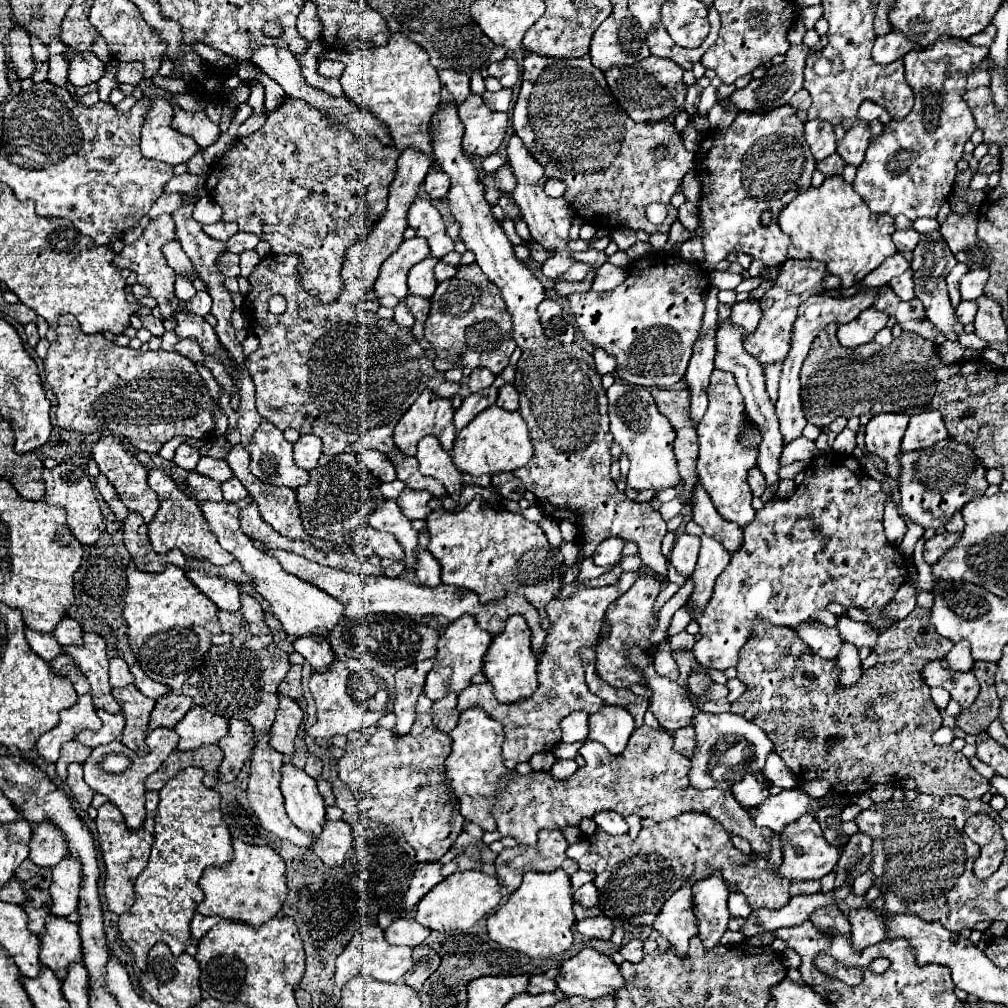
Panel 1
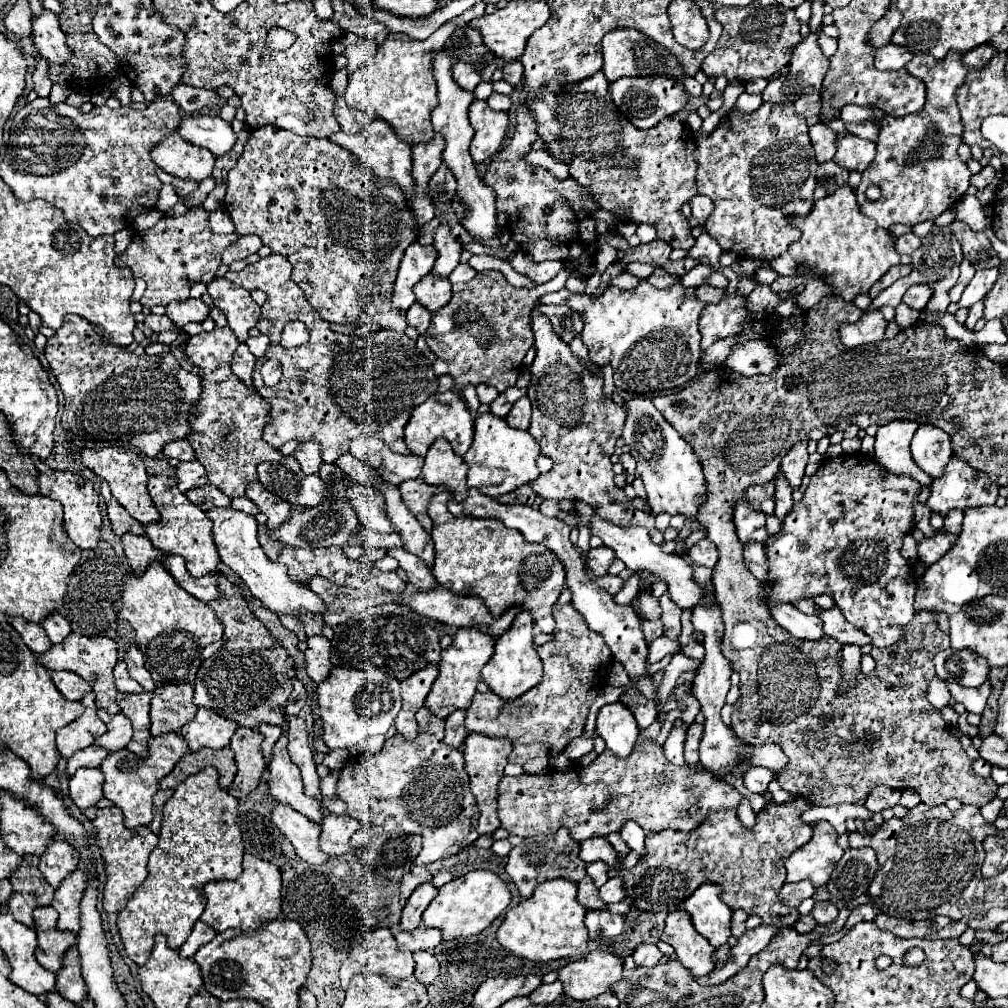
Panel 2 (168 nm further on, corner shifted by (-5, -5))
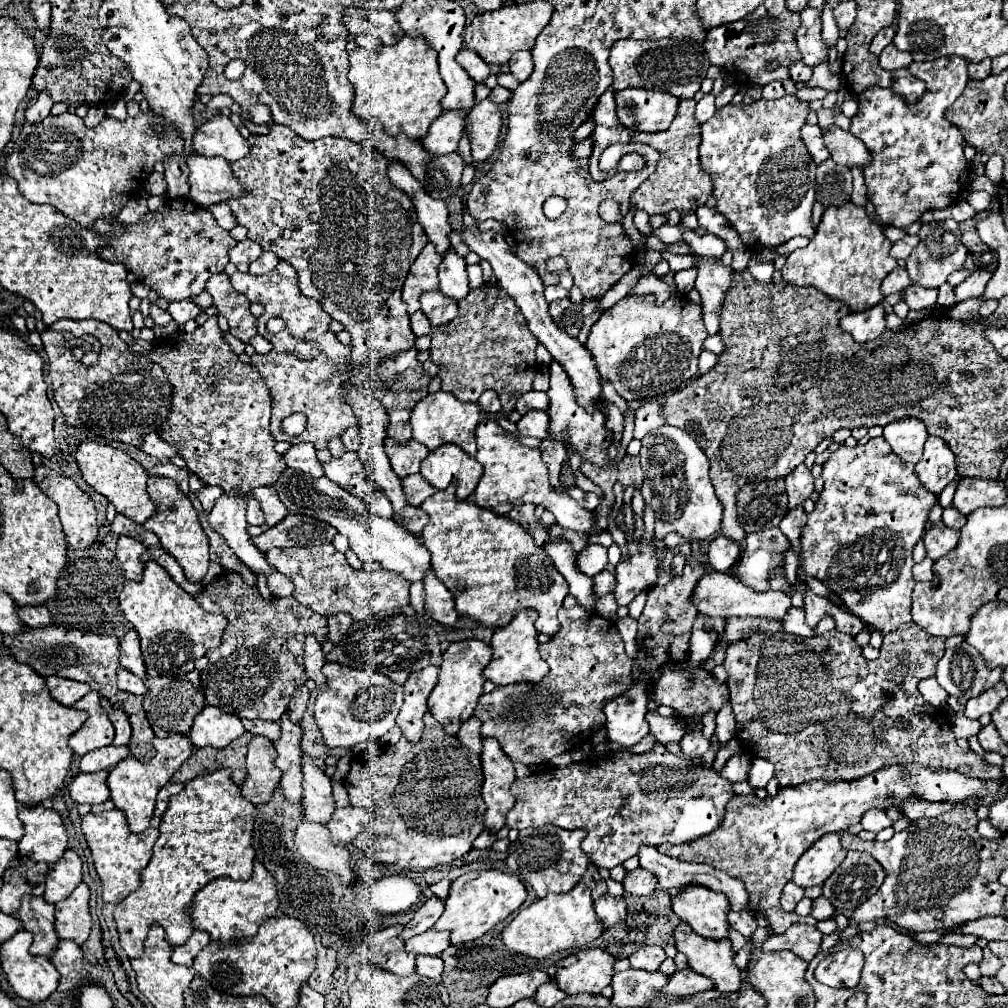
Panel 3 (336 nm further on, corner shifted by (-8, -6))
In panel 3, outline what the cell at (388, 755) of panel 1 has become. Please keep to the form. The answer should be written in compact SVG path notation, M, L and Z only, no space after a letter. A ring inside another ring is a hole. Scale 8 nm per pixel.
M426 712L424 724L426 728L420 742L408 742L406 738L400 738L398 744L384 746L378 756L372 756L368 760L354 758L352 768L344 780L350 804L354 808L368 808L376 814L374 822L368 824L352 840L352 844L360 848L366 856L370 856L374 862L392 864L398 868L436 868L440 864L448 864L464 856L472 848L476 836L484 830L482 822L484 800L480 794L482 788L480 756L466 750L456 736L444 732L430 712Z

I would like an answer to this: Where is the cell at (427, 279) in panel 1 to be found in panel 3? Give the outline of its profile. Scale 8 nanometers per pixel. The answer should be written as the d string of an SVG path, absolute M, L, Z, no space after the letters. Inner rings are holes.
M438 290L424 292L420 296L420 304L422 304L422 312L428 316L432 326L446 324L446 322L454 320L458 314L456 302L452 302L452 298L444 298L444 294L440 294Z

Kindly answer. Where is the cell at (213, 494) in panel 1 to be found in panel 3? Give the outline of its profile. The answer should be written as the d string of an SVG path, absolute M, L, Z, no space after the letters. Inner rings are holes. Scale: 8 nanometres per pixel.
M202 486L200 490L198 490L198 500L202 502L202 506L204 506L204 510L206 512L210 512L212 510L212 506L216 504L216 500L220 498L224 494L224 490L222 488L216 488L216 486Z

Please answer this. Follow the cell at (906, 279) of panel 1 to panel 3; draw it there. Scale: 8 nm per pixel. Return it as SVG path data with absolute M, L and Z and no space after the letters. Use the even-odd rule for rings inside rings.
M912 286L912 288L906 290L904 300L910 306L910 310L924 310L924 308L936 306L936 296L938 296L938 290L936 288Z

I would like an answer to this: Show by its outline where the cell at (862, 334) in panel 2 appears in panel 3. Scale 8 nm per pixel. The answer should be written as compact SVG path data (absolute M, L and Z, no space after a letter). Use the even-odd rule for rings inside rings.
M872 306L864 312L852 312L840 320L840 328L850 332L856 342L876 340L886 330L886 316L882 306Z

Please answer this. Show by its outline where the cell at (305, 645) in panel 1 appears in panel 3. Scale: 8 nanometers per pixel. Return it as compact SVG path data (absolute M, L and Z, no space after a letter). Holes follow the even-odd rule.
M306 636L306 642L304 642L304 666L306 666L308 678L312 678L318 686L322 686L326 682L326 678L322 674L322 666L324 666L322 644L314 636Z

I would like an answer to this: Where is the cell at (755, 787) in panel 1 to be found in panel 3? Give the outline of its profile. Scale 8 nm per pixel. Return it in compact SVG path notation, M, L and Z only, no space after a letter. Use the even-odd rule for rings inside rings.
M754 758L752 760L752 768L750 768L750 776L748 782L752 788L766 788L766 784L774 778L774 766L772 762L764 760L764 758Z

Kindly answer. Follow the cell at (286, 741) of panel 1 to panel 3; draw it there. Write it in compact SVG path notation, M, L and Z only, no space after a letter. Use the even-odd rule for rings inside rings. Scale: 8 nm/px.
M302 756L302 772L304 772L304 818L310 822L326 824L334 812L332 800L332 782L320 770L312 758Z

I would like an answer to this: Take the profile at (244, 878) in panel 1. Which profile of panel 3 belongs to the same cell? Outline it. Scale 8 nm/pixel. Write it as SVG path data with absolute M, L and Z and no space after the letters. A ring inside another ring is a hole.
M256 860L254 874L246 882L236 882L232 878L216 878L208 882L196 896L192 908L192 924L196 930L204 930L212 936L212 940L236 940L236 938L250 938L256 934L260 922L272 918L278 908L278 894L276 882L272 874Z

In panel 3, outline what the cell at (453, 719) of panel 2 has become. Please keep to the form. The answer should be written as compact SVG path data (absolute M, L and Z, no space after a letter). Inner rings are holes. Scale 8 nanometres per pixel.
M474 716L468 718L468 720L460 726L460 730L458 730L456 736L460 738L460 742L462 742L468 750L480 754L480 750L482 750L482 734L480 734L480 720L478 720L478 718L474 718Z

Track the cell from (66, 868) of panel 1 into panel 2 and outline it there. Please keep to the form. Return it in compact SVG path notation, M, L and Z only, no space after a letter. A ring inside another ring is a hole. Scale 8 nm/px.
M75 871L67 877L67 881L63 881L63 885L55 891L51 907L59 913L57 919L57 929L61 931L73 931L79 933L81 929L81 921L79 921L79 903L83 897L83 891L87 887L87 879L83 871Z

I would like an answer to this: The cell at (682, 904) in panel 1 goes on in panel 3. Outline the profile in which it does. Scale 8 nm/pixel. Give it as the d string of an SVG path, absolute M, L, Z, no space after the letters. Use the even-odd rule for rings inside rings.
M680 922L674 930L674 946L678 952L686 954L688 966L708 976L716 990L720 992L736 992L740 988L742 972L736 970L732 958L734 950L730 946L730 940L708 940L698 936L690 930L686 922Z

